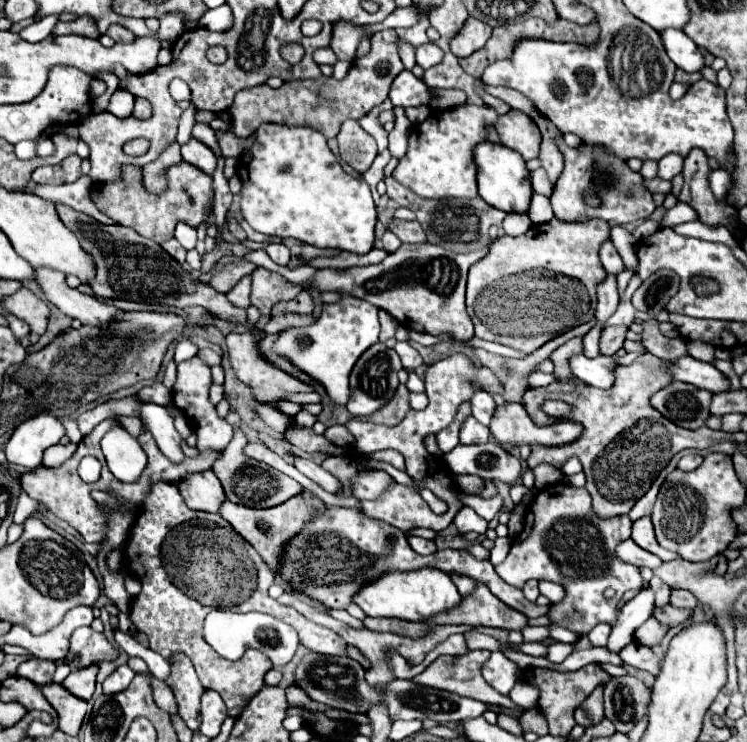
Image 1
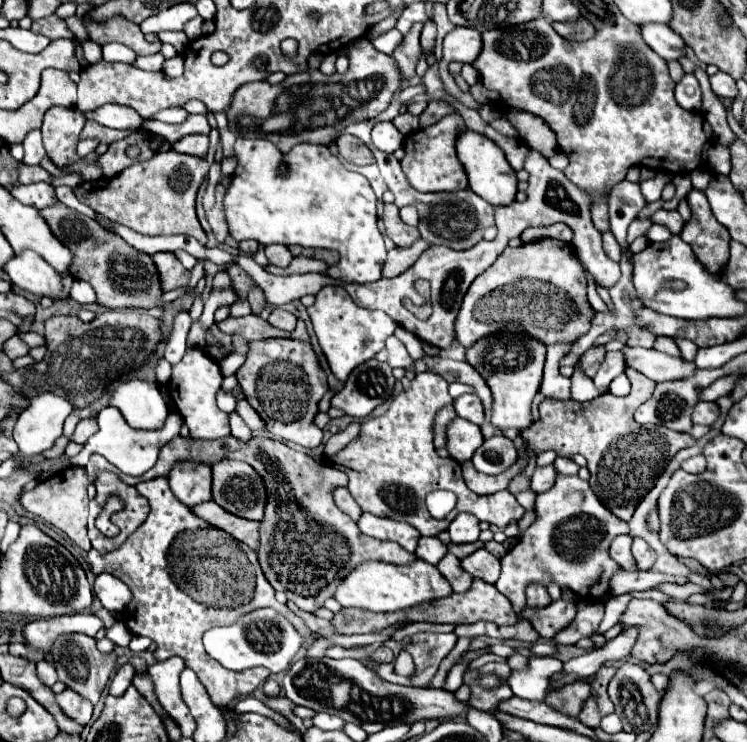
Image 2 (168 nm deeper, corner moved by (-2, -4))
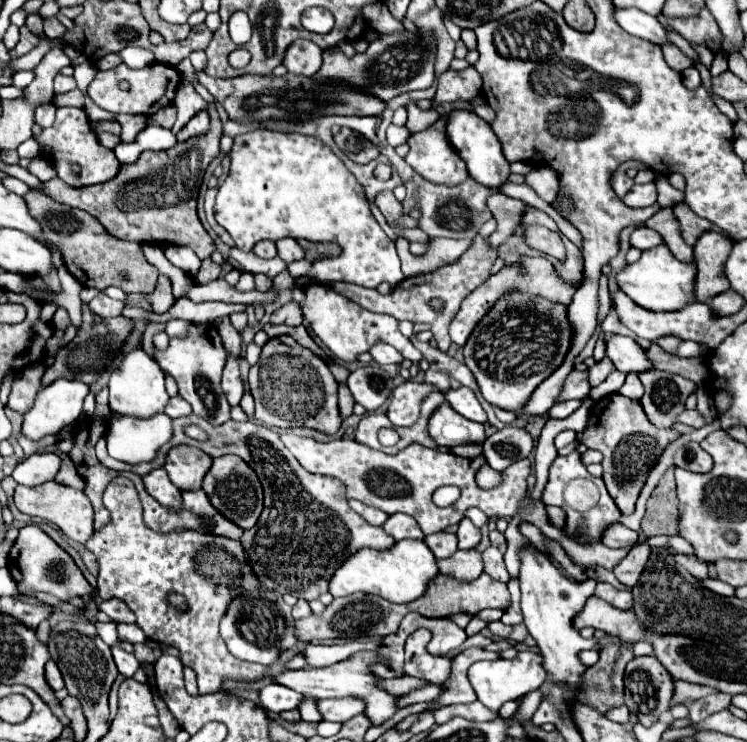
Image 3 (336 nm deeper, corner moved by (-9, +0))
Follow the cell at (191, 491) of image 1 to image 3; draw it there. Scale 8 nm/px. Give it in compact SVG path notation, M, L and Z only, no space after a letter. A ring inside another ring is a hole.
M182 445L170 449L164 469L168 471L172 483L180 487L180 491L198 491L202 489L202 481L204 475L210 471L210 465L212 465L210 455L206 455L200 449Z

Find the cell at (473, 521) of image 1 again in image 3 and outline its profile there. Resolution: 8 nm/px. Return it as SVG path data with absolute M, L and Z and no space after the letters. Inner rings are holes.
M464 517L458 525L458 549L474 549L480 543L480 529L474 527L474 523Z

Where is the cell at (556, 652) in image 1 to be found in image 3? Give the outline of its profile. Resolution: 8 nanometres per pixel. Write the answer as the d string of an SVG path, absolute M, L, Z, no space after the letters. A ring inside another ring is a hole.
M520 651L514 659L496 659L496 661L478 661L468 669L468 679L478 695L478 701L482 701L492 713L498 713L498 709L510 701L520 699L520 695L526 695L528 691L534 691L544 685L548 679L546 669L542 667L542 655L536 651Z

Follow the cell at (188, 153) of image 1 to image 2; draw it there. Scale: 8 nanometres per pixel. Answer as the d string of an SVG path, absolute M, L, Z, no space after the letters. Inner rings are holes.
M187 135L179 141L175 141L175 145L173 145L173 149L177 153L187 153L187 155L197 155L197 157L205 157L207 147L209 147L207 135Z

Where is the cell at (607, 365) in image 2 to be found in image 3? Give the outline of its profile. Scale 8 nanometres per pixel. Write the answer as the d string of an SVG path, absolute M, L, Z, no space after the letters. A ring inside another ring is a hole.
M604 357L604 359L598 361L594 367L590 367L590 385L596 387L596 385L602 383L614 369L616 369L614 363L612 363L608 357Z

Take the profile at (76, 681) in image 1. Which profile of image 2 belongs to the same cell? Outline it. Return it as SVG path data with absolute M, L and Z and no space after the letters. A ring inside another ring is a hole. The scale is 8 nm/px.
M65 689L63 693L57 695L57 703L59 707L65 711L65 715L69 719L73 719L75 723L79 725L89 725L91 721L91 713L93 713L93 707L87 699L83 699L81 695L75 695L75 691L71 689Z

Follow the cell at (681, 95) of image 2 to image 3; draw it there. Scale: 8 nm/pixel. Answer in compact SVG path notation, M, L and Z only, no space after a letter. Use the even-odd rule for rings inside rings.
M696 67L686 69L686 71L682 73L682 81L684 81L684 85L686 85L690 91L698 89L698 87L700 87L700 73L698 73L698 69L696 69Z

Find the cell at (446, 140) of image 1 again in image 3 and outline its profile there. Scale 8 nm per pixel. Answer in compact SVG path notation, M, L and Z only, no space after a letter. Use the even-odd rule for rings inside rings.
M440 117L434 125L430 125L426 131L420 133L412 133L408 139L410 145L410 153L406 155L406 163L412 165L412 169L422 175L426 181L434 183L434 185L458 185L462 183L462 179L468 179L468 169L466 163L458 157L456 149L450 145L448 137L446 137L446 121L448 117Z

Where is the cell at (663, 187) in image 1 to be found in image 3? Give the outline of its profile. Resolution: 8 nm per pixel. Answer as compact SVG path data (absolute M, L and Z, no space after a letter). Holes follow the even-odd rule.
M616 171L614 173L614 179L612 179L612 189L614 189L614 193L622 199L630 189L632 189L632 185L634 185L634 181L632 179L628 179L622 171Z

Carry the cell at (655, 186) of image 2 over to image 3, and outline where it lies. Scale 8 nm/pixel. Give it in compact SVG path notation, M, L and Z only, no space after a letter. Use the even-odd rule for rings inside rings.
M644 183L644 185L634 185L626 199L622 199L628 207L648 207L656 203L656 183Z

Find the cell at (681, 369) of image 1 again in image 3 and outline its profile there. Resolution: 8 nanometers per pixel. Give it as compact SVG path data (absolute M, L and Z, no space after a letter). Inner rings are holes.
M614 335L610 341L606 341L606 355L614 361L616 369L624 373L644 373L654 369L652 361L646 355L646 349L642 349L632 337Z

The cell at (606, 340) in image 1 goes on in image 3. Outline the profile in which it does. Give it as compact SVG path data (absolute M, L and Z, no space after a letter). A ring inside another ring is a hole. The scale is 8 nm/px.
M574 369L572 375L566 379L564 391L558 397L558 401L564 401L564 399L582 399L582 397L588 397L588 391L590 391L588 369L584 369L584 371Z

